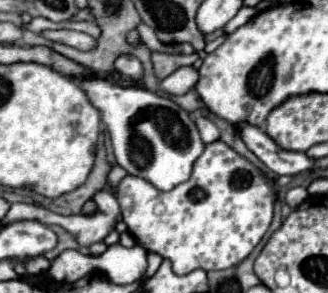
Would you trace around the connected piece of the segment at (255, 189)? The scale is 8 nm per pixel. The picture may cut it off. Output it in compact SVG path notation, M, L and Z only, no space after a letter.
M224 141L206 145L188 181L164 193L142 177L126 175L116 187L128 233L148 251L172 261L174 273L228 269L242 263L272 221L272 189L260 171Z

